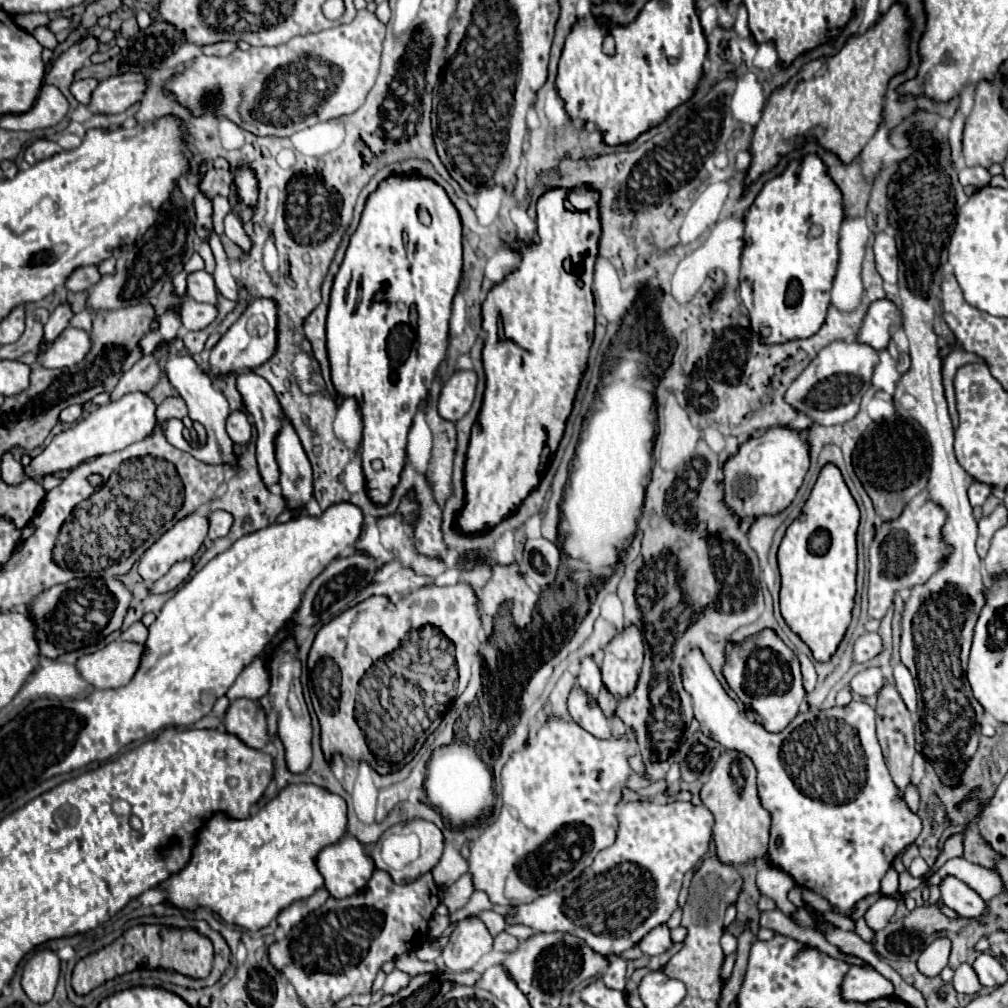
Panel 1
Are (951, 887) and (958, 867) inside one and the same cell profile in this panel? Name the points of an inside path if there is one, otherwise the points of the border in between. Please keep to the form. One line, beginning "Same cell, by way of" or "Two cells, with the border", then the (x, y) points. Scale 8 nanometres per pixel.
Two cells, with the border (939, 885), (944, 878), (953, 876), (965, 882), (988, 902)

